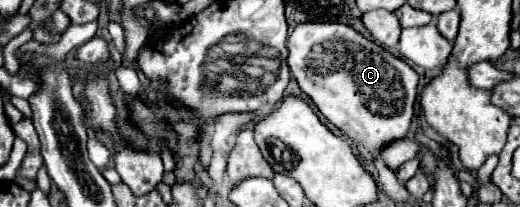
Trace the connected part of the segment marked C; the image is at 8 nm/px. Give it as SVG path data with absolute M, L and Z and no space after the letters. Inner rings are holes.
M298 23L288 37L286 61L290 73L298 81L298 87L314 101L314 105L330 123L340 127L358 143L358 151L364 159L372 161L372 151L378 151L382 145L388 145L392 139L402 139L408 133L414 115L412 101L416 101L416 71L374 41L362 37L354 27L342 23Z

